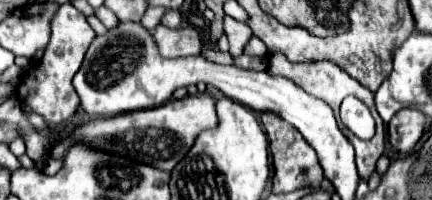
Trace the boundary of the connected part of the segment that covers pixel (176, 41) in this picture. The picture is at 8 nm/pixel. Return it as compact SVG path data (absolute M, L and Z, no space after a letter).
M156 28L156 46L160 56L164 58L184 58L184 56L198 56L202 50L200 34L194 28Z

